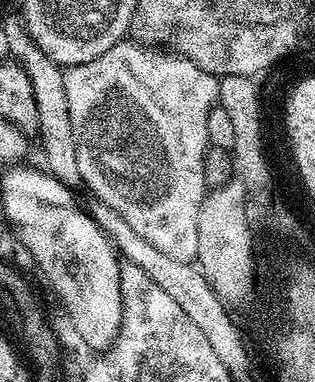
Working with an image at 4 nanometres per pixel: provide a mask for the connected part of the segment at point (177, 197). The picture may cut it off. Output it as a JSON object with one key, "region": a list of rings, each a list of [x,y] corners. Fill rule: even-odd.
{"region":[[[132,41],[117,43],[107,53],[103,53],[95,61],[87,61],[78,67],[71,67],[65,71],[65,84],[67,85],[67,105],[71,109],[71,125],[75,129],[75,145],[77,146],[77,160],[81,182],[94,196],[96,202],[107,205],[147,241],[159,249],[159,253],[167,253],[167,257],[175,257],[184,263],[193,263],[199,249],[199,213],[207,194],[207,180],[205,178],[205,152],[210,150],[207,133],[207,117],[209,110],[215,106],[219,99],[218,76],[199,69],[191,61],[172,53],[162,53],[157,49],[150,49]]]}

